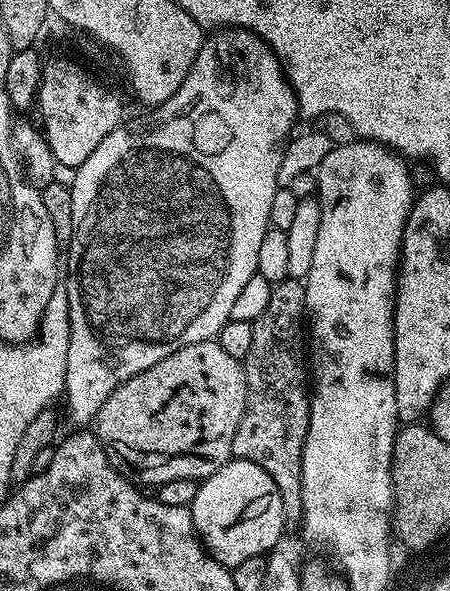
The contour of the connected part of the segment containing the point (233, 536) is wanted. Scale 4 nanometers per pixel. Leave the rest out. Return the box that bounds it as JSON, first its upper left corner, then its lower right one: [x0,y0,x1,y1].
[188,458,287,568]

